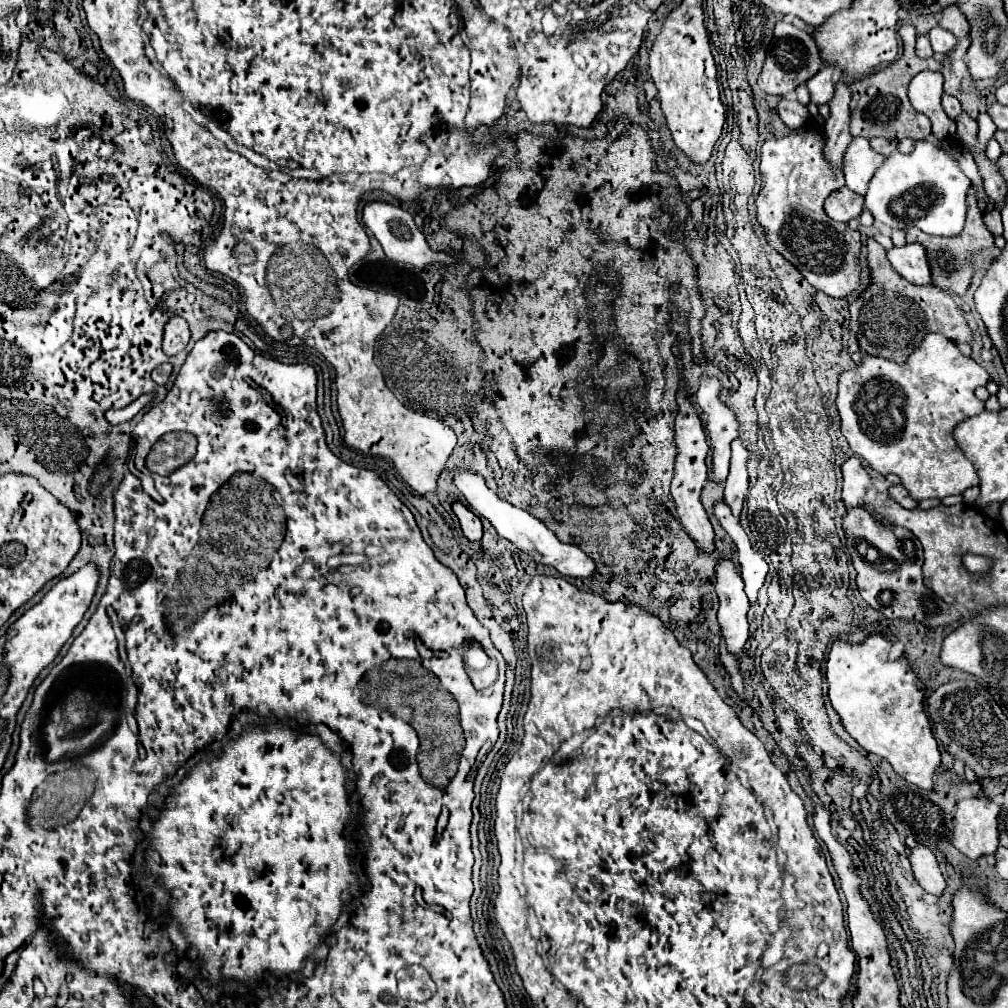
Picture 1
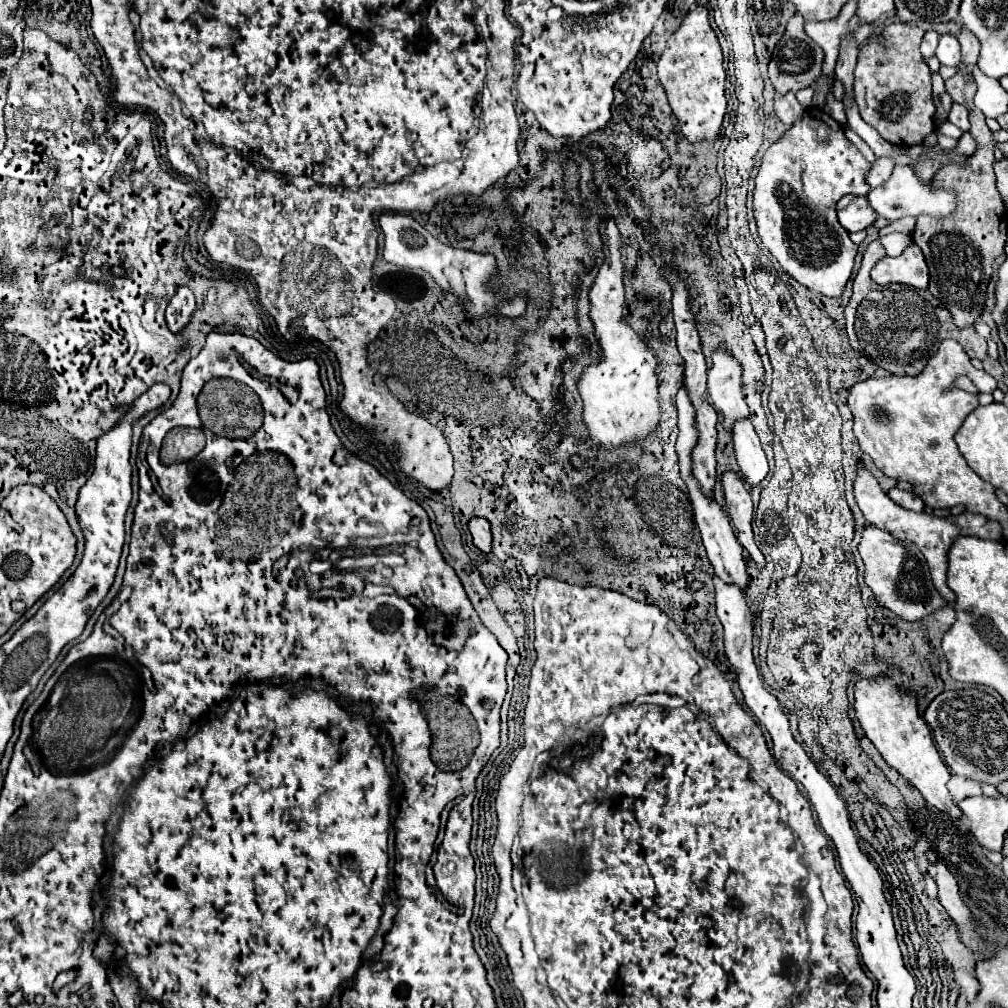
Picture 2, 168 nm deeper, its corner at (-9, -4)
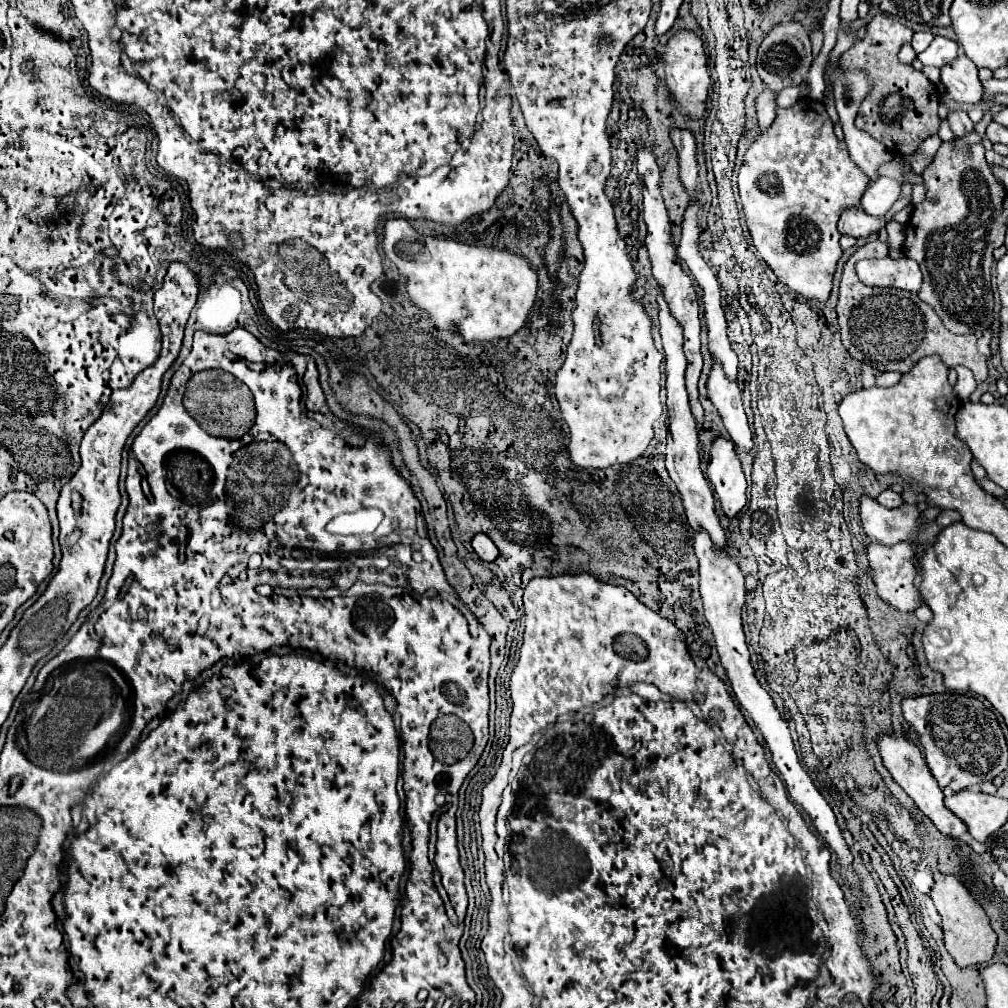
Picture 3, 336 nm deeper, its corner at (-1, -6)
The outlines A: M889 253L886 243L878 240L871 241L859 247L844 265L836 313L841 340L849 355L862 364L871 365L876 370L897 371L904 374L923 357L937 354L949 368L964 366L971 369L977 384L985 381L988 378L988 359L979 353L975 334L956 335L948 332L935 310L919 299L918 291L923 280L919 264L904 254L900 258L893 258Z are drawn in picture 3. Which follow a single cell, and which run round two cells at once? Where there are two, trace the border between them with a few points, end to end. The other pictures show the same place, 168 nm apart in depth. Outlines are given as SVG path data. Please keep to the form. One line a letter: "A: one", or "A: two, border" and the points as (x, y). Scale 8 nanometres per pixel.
A: two, border (888, 256), (861, 259), (854, 266), (857, 277), (870, 286), (902, 288), (917, 293)

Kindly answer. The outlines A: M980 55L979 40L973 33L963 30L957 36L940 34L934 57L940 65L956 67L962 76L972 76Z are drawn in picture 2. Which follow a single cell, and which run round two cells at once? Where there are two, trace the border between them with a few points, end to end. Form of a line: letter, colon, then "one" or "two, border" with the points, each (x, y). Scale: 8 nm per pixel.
A: two, border (956, 36), (961, 57), (956, 67)

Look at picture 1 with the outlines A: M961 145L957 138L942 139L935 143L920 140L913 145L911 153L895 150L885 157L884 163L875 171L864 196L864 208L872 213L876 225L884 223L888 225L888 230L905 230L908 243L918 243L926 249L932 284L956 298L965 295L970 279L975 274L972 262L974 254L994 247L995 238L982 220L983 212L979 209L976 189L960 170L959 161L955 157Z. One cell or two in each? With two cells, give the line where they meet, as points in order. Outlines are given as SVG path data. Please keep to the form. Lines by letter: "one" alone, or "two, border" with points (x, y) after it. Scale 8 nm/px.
A: two, border (971, 186), (966, 193), (963, 229), (955, 236), (929, 234), (913, 225), (905, 230)

